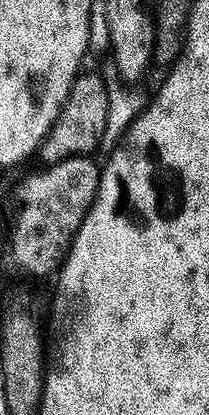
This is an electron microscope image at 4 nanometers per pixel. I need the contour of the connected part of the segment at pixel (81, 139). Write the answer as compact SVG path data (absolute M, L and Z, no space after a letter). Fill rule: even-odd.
M82 71L73 80L71 91L51 127L51 131L41 141L39 157L45 165L54 165L68 157L83 157L92 154L103 139L109 114L110 86L97 73Z

